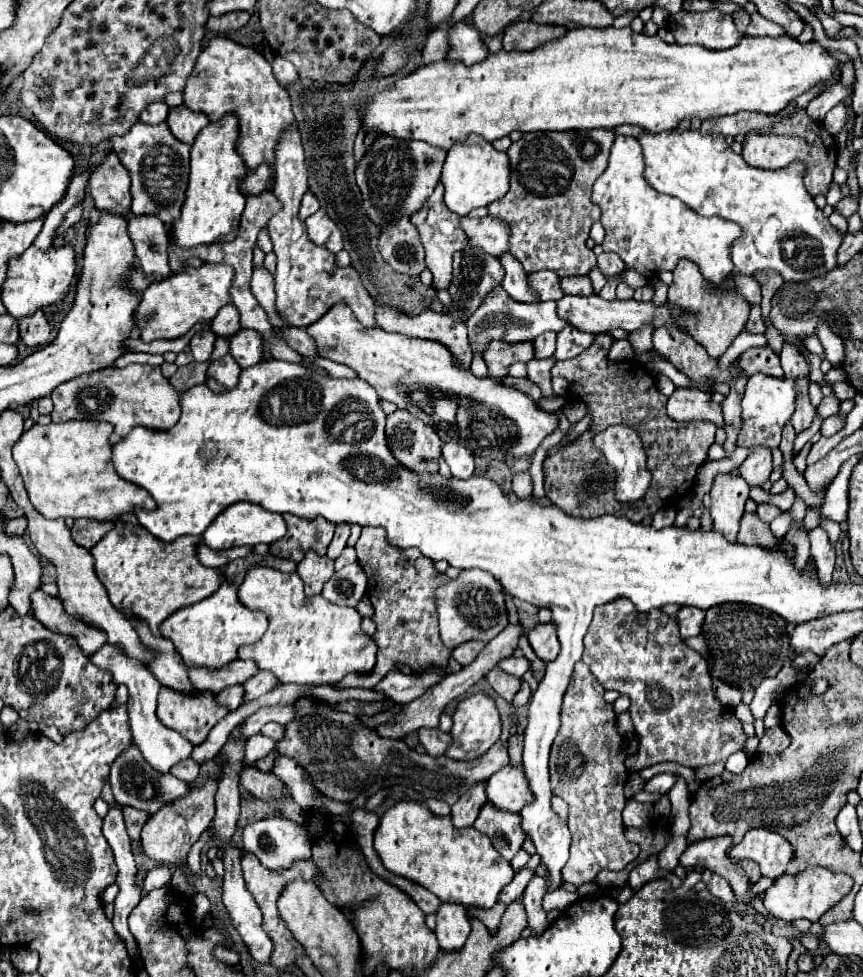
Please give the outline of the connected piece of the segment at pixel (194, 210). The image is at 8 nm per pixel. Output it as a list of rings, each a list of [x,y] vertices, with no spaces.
[[[234,114],[208,124],[196,136],[192,144],[192,166],[186,188],[186,200],[182,204],[180,218],[172,224],[174,230],[170,232],[174,244],[178,244],[180,248],[194,248],[200,244],[214,242],[232,242],[236,238],[240,214],[246,202],[238,188],[238,182],[246,174],[246,164],[242,164],[242,158],[236,152],[236,140],[238,120]]]

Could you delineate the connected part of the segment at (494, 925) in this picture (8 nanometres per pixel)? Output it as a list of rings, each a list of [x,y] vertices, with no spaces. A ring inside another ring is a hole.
[[[498,902],[498,904],[496,904],[494,908],[490,908],[490,910],[480,910],[480,908],[468,910],[468,916],[470,916],[470,918],[478,918],[478,920],[490,930],[490,934],[496,934],[498,928],[500,928],[500,918],[502,918],[504,910],[506,910],[506,904],[500,904],[500,902]]]

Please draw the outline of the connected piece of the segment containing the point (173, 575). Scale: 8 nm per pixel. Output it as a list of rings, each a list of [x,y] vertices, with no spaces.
[[[114,522],[114,528],[90,550],[100,582],[106,586],[110,602],[126,618],[138,618],[158,634],[160,624],[176,610],[200,602],[214,594],[224,576],[216,568],[206,568],[196,558],[200,536],[182,536],[174,542],[162,542],[144,526],[130,522]]]

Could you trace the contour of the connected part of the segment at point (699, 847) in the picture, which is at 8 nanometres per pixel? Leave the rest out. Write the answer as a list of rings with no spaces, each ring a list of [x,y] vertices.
[[[719,836],[690,842],[688,848],[684,850],[684,854],[680,856],[680,864],[684,868],[694,868],[696,864],[702,864],[710,872],[724,876],[730,882],[736,898],[742,900],[744,904],[750,904],[756,896],[762,898],[764,894],[748,894],[752,884],[750,884],[746,872],[734,860],[730,860],[730,856],[728,856],[730,844],[732,844],[730,836],[728,838]]]

